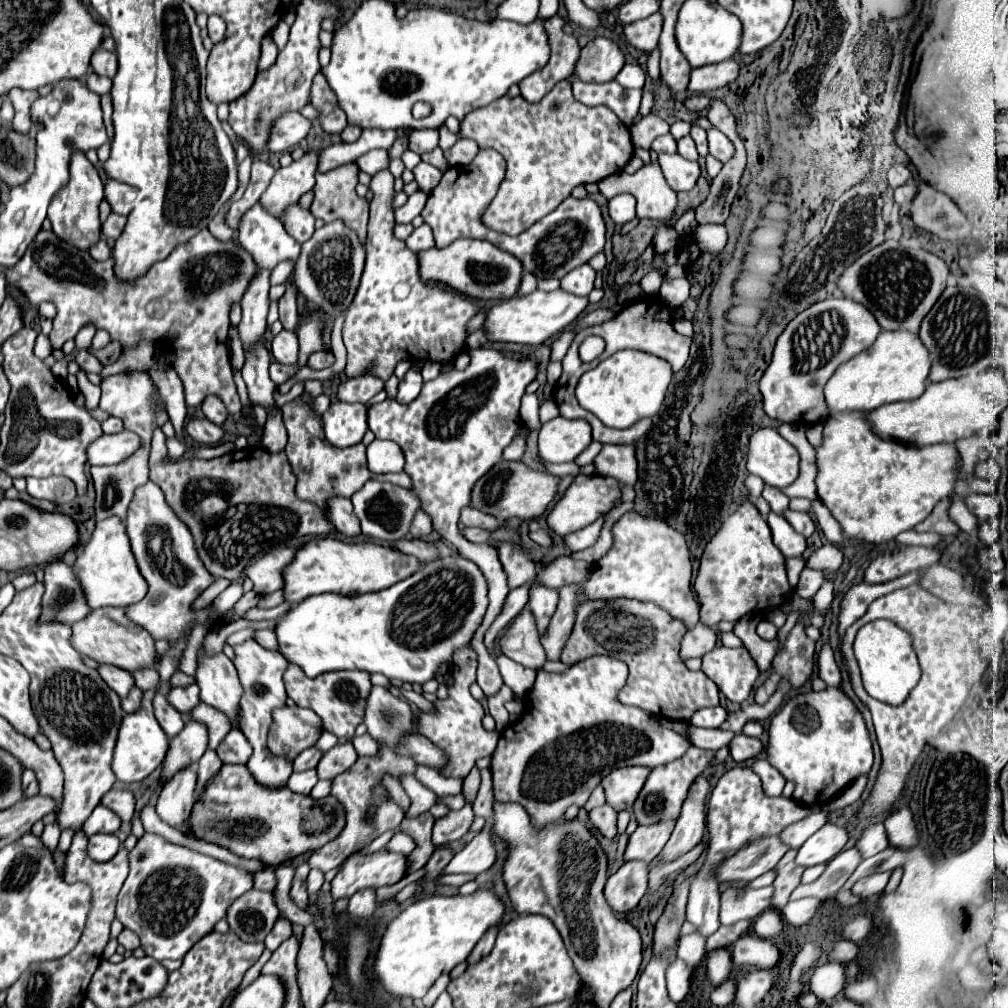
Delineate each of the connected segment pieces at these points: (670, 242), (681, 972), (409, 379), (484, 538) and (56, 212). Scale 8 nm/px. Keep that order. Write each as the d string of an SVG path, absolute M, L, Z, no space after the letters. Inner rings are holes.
M661 228L661 230L657 230L657 234L653 238L655 252L663 254L663 252L675 248L677 246L677 238L679 238L679 234L675 232L675 228Z
M675 960L669 968L667 968L667 990L669 990L669 998L673 1002L683 1002L685 996L689 994L689 982L691 974L685 966L685 962Z
M423 362L413 364L413 368L411 368L411 370L405 374L405 378L399 382L399 394L397 394L397 402L399 402L399 404L409 404L409 402L412 402L421 392L423 380L421 380L421 374L419 374L417 366L423 366Z
M473 528L473 530L463 530L463 536L471 542L489 542L491 538L491 530L483 530L483 528Z
M75 152L71 156L71 180L69 184L57 192L57 196L51 200L49 206L49 220L53 224L53 232L65 240L67 244L73 244L75 248L89 252L93 244L99 242L101 236L101 220L99 220L99 204L103 200L103 182L97 172L97 168L87 160L85 154Z

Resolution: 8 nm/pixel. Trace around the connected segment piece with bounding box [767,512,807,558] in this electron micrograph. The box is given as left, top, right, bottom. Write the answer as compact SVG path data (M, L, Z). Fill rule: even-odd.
M769 512L767 524L773 532L773 542L781 550L785 558L801 558L803 552L807 550L807 538L801 536L787 524L787 520L775 512Z

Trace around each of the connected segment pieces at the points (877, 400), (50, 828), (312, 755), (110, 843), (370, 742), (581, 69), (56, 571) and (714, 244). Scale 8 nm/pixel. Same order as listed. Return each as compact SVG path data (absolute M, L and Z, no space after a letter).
M883 330L875 344L845 362L825 384L825 402L831 414L845 410L875 410L891 402L919 398L927 388L931 356L917 334L909 330Z
M55 822L53 824L45 824L45 830L43 830L41 840L45 842L47 848L55 850L57 848L57 842L59 842L59 834L61 834L61 828Z
M309 748L305 752L301 752L293 764L295 764L295 770L309 770L309 768L315 768L321 760L321 752L317 748Z
M97 834L89 838L87 852L95 862L109 862L119 852L119 838L115 834Z
M363 734L363 736L355 736L353 738L353 746L357 750L359 756L371 756L371 754L377 754L377 742L369 736L369 734Z
M595 38L585 48L575 68L575 76L583 82L611 82L625 66L621 48L609 38Z
M57 562L47 566L39 622L63 622L71 626L83 620L91 612L83 594L85 590L69 564Z
M705 224L697 226L695 240L701 252L719 254L727 244L727 228L725 224Z

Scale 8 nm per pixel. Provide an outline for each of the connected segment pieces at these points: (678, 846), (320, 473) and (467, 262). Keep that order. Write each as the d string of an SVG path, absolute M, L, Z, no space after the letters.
M699 776L693 780L687 800L683 802L681 818L675 824L675 830L661 850L659 858L663 860L673 860L681 854L685 854L689 848L693 848L697 842L701 842L705 834L705 802L711 792L709 778Z
M303 394L297 400L285 404L281 408L283 412L283 424L289 432L289 442L285 446L285 454L293 466L293 472L297 474L297 496L303 500L309 500L317 506L325 508L325 500L333 494L337 496L351 496L355 494L367 480L379 480L379 482L391 482L401 484L403 488L409 488L409 476L405 472L399 474L371 474L365 464L365 444L357 444L353 448L335 448L325 438L313 436L305 428L305 420L309 414L309 402L311 396Z
M455 240L445 248L431 248L419 254L421 278L447 284L471 298L479 300L507 300L513 298L521 286L523 264L517 258L485 240Z

